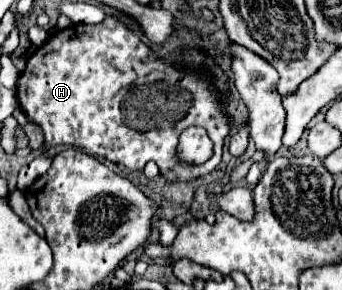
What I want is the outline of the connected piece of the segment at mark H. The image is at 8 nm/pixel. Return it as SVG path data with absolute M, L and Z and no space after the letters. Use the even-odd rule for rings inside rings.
M109 16L105 18L101 24L97 26L85 26L85 24L77 24L77 26L69 26L65 30L57 30L55 34L49 36L49 40L45 44L41 44L29 58L27 58L27 68L25 68L25 80L23 80L23 74L19 78L19 86L17 86L17 100L19 100L19 108L31 118L31 122L35 122L41 130L43 130L43 148L51 148L51 146L73 146L73 148L81 148L81 150L87 150L91 152L93 156L103 156L115 164L123 164L125 168L129 170L141 170L147 162L155 162L159 166L159 172L161 176L167 180L167 182L191 182L195 178L201 178L209 172L213 172L217 168L217 164L221 162L221 148L223 148L223 138L229 134L229 124L217 104L217 98L215 98L215 92L213 88L209 86L209 82L201 76L195 76L195 74L185 74L183 70L179 68L173 68L171 64L159 60L139 38L135 32L129 32L121 22L117 22L117 18ZM187 126L201 126L207 130L209 138L213 140L215 144L215 152L213 152L213 158L209 162L205 162L205 166L177 166L177 162L173 162L173 150L177 146L177 138L181 134L183 128Z

